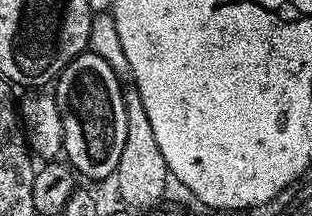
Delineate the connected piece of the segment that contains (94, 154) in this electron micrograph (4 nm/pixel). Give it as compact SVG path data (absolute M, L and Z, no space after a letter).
M91 51L82 52L57 77L55 95L63 122L63 156L74 173L81 175L82 172L89 182L114 175L123 150L123 138L127 138L127 114L121 80L110 64Z

